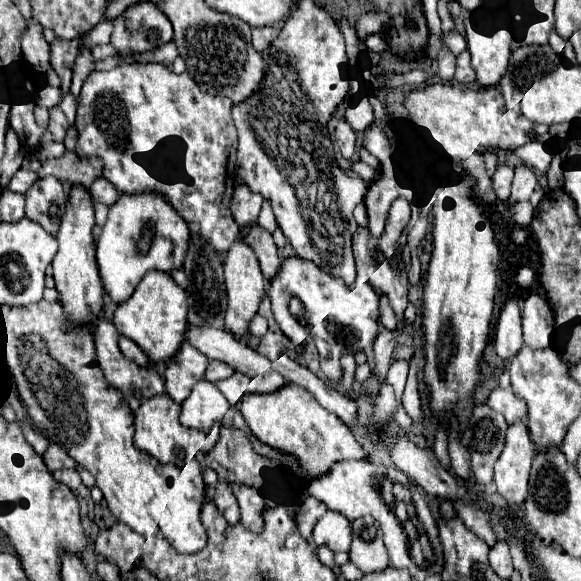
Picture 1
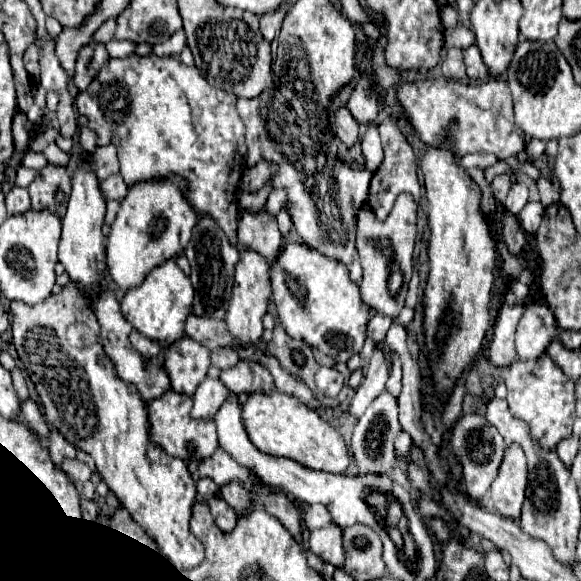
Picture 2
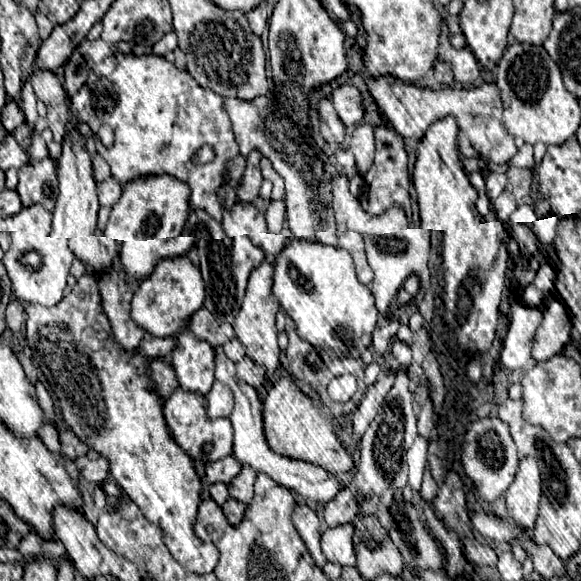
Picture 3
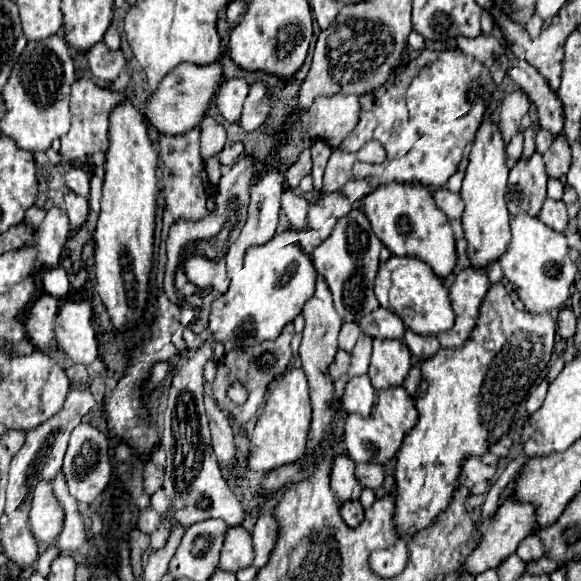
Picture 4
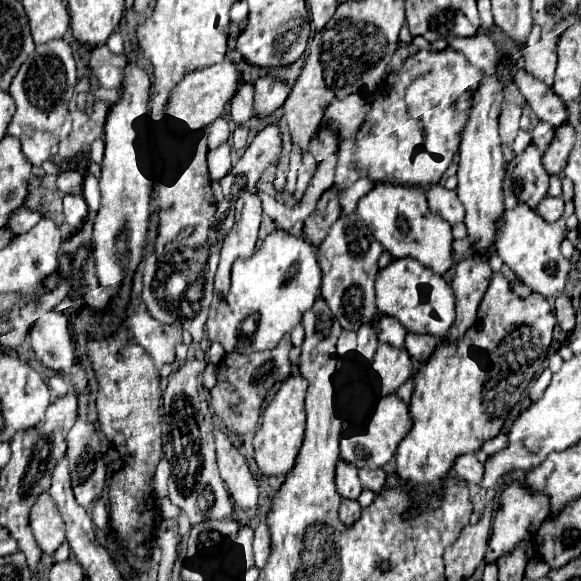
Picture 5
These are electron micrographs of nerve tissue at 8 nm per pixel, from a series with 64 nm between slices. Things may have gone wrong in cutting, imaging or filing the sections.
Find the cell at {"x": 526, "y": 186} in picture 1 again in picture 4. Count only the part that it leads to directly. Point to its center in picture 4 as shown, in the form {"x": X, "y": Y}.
{"x": 77, "y": 208}

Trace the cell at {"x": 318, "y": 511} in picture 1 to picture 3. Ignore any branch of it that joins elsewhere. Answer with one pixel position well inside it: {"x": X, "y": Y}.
{"x": 342, "y": 511}

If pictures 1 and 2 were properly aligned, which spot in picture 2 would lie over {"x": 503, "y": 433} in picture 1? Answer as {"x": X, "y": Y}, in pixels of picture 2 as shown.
{"x": 497, "y": 441}

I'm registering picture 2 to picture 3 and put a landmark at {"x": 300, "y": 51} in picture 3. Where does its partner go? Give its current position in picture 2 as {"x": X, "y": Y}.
{"x": 310, "y": 51}

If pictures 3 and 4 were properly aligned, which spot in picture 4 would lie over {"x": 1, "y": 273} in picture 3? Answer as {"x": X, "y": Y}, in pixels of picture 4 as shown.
{"x": 580, "y": 283}

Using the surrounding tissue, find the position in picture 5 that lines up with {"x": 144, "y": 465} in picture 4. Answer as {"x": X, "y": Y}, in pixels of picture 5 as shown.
{"x": 148, "y": 466}

